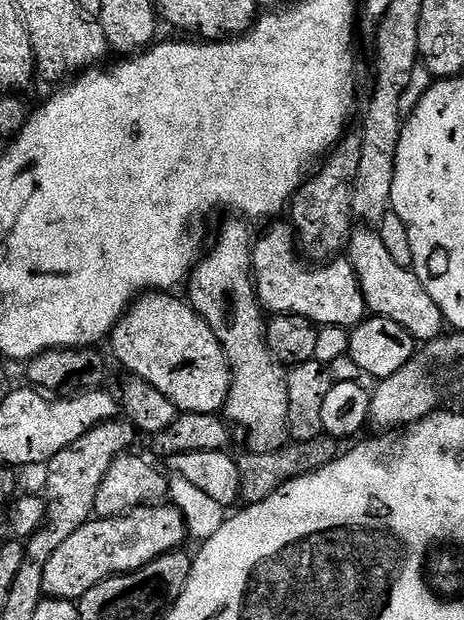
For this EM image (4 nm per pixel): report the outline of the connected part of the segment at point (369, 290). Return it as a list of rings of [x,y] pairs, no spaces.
[[[356,228],[345,253],[353,263],[353,271],[357,271],[365,303],[374,316],[401,323],[401,327],[405,327],[405,331],[409,331],[409,335],[413,335],[419,343],[430,343],[444,336],[445,322],[441,307],[437,307],[429,291],[421,287],[421,279],[417,279],[414,269],[401,267],[401,263],[393,260],[393,255],[389,255],[385,243],[381,243],[381,235],[374,228]]]

